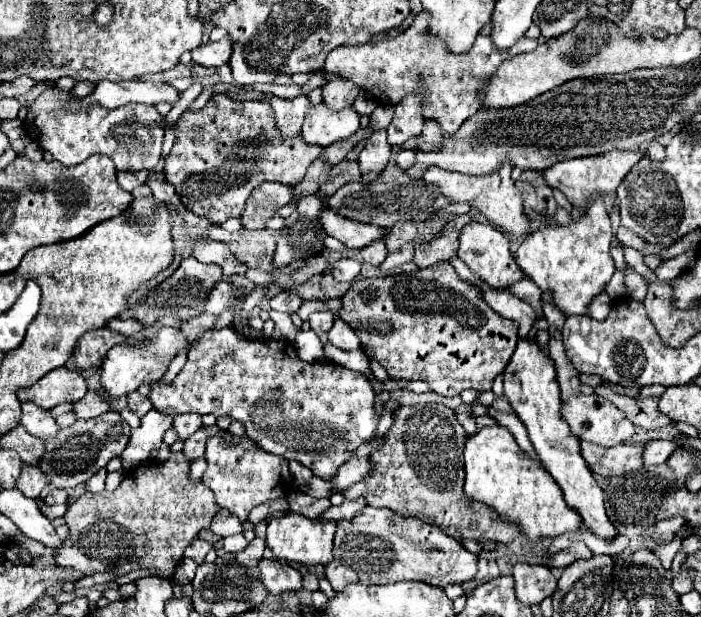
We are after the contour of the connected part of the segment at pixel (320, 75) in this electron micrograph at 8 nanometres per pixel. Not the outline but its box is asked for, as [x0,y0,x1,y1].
[302,70,328,94]

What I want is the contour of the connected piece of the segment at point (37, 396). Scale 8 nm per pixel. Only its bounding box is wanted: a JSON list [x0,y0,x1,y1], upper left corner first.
[18,368,86,410]

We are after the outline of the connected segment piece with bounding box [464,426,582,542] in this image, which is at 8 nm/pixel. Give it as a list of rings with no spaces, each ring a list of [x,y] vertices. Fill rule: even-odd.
[[[504,426],[482,428],[474,436],[468,436],[464,446],[464,468],[464,496],[470,498],[470,502],[490,506],[506,522],[516,524],[520,528],[520,534],[526,536],[530,542],[556,538],[582,526],[578,514],[574,514],[570,506],[566,506],[558,484],[546,470],[542,470],[520,450],[512,432]]]

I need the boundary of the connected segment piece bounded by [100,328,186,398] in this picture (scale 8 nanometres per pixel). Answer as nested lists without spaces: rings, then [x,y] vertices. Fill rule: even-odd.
[[[162,328],[160,334],[154,340],[148,340],[146,344],[110,348],[102,362],[102,374],[100,374],[100,384],[104,388],[106,398],[122,398],[122,396],[128,396],[130,392],[138,390],[138,386],[142,382],[150,384],[150,382],[160,380],[164,376],[168,364],[184,348],[184,344],[186,344],[186,338],[184,338],[182,330]]]

